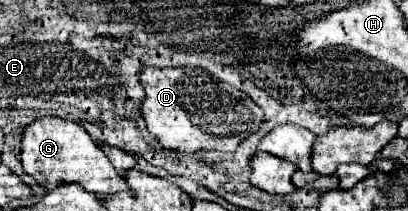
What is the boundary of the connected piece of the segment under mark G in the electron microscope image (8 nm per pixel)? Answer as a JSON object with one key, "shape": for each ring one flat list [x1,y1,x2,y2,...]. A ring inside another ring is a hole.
{"shape":[[46,116,28,124,22,134,20,162,24,172,30,174,46,190,56,188,56,184,60,182,76,182,92,194,116,194,128,190,124,176,114,170,106,154,88,136,88,132,84,132,80,124,64,118]]}

